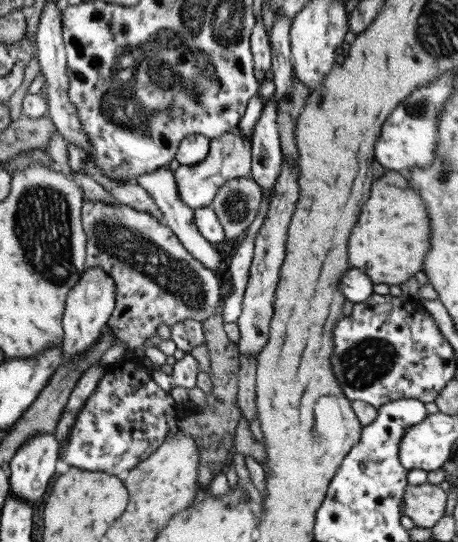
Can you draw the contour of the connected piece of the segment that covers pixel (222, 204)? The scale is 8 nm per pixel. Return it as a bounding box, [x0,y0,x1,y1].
[212,177,263,243]

